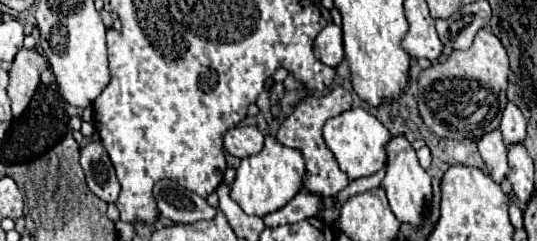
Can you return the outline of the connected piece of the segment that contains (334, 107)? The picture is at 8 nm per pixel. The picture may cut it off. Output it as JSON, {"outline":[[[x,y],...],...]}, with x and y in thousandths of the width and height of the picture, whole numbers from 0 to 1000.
{"outline":[[[624,361],[616,386],[609,386],[601,402],[572,402],[572,411],[564,411],[546,452],[546,469],[531,494],[531,510],[523,519],[523,535],[516,552],[516,585],[523,602],[531,602],[531,610],[553,610],[561,627],[561,643],[568,660],[568,693],[572,693],[564,768],[568,768],[568,784],[575,801],[590,801],[590,809],[601,809],[601,817],[620,817],[635,784],[642,784],[650,768],[650,743],[642,734],[642,718],[635,718],[628,668],[620,668],[620,635],[613,635],[613,618],[605,602],[598,535],[601,535],[601,519],[605,519],[609,494],[628,485],[628,477],[650,461],[655,427],[657,407],[654,386],[642,378],[639,361]]]}

